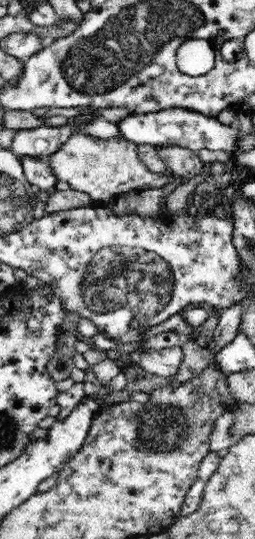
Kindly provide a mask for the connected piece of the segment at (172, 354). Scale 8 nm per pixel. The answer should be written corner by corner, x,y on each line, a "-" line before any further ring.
180,345
160,351
146,351
137,358
138,365
142,366
148,373
160,377
174,377
178,367
182,365
184,351

